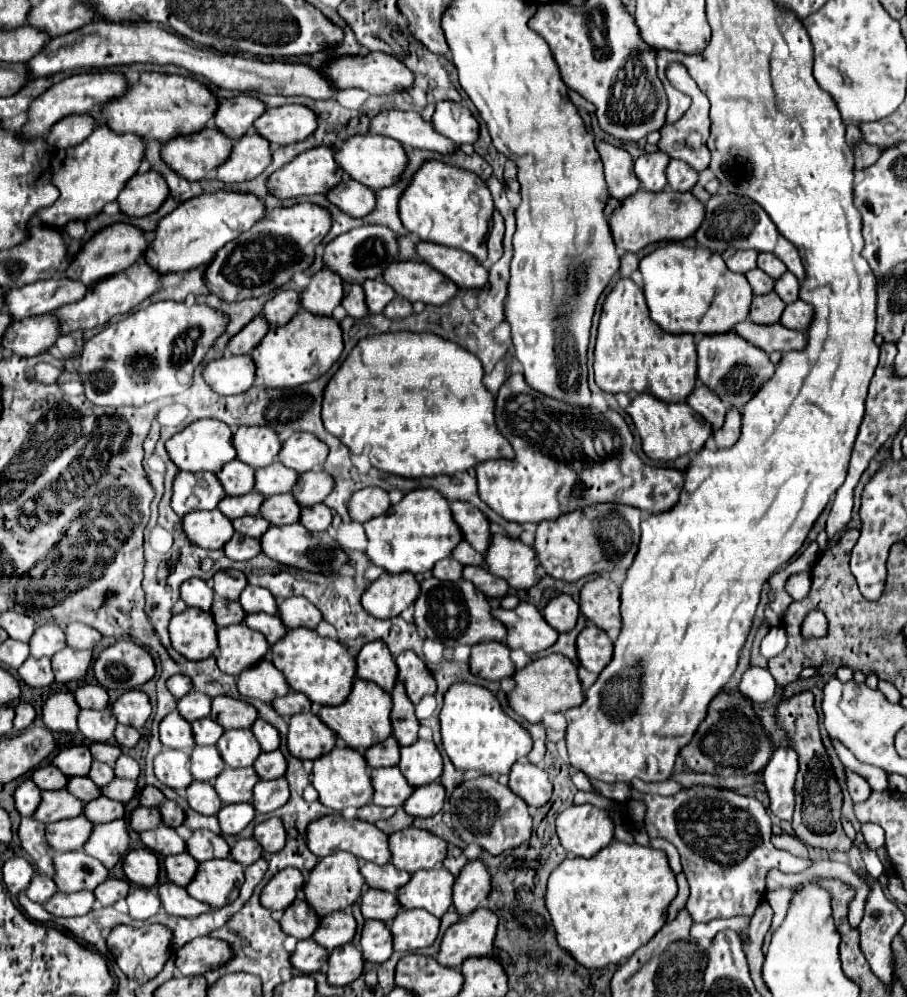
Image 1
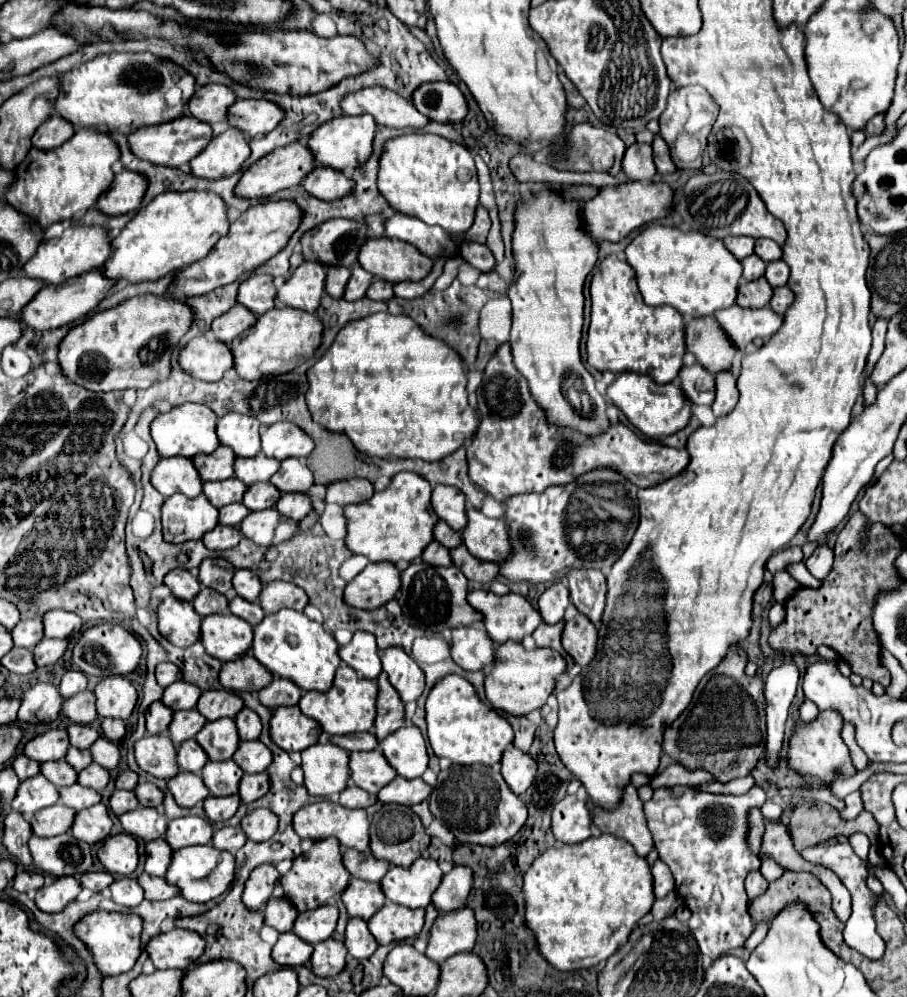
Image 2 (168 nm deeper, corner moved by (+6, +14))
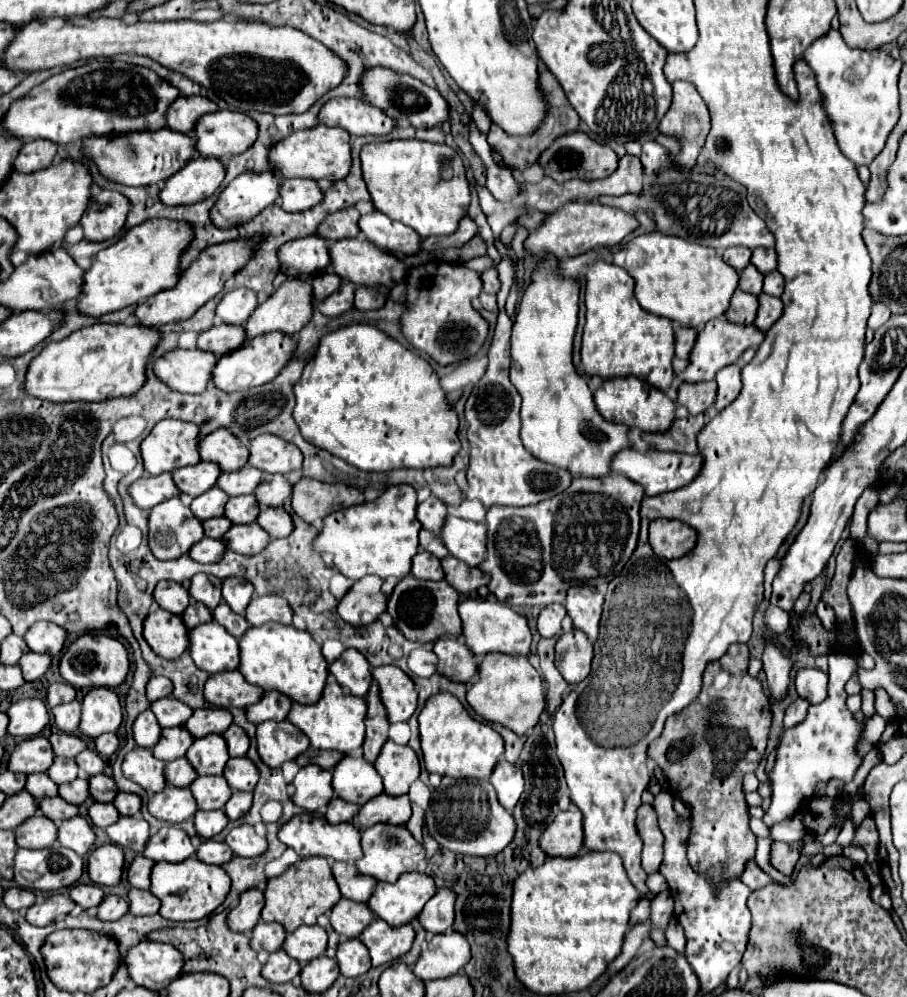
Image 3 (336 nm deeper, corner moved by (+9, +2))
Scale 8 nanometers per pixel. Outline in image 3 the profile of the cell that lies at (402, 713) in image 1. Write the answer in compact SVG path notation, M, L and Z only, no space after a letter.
M372 680L372 686L366 694L368 714L366 714L366 738L362 744L364 758L368 762L374 762L376 756L380 754L380 748L388 740L388 728L390 728L386 712L384 712L384 704L382 704L378 692L380 692L378 684L376 684L376 680Z

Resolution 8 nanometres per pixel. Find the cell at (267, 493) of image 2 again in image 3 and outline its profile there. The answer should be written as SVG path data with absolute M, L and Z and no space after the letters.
M252 494L230 498L226 508L224 508L224 516L232 524L250 524L250 522L254 522L256 512L260 512L260 506L256 504L256 498Z

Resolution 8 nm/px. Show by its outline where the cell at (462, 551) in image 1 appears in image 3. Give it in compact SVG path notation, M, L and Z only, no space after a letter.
M420 530L420 536L418 538L420 538L420 550L426 550L426 552L434 554L436 558L448 556L448 550L444 548L440 536L436 536L436 534L428 532L428 530Z

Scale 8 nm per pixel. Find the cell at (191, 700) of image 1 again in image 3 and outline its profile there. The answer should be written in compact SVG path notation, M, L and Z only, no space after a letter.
M166 696L166 698L152 702L150 710L154 712L154 716L158 718L158 724L162 728L182 726L188 720L188 716L192 716L192 708L188 708L186 704L180 704L180 700L176 700L172 696Z

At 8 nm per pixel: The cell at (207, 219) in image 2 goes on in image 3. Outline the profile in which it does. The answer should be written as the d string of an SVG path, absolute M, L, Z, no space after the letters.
M146 220L144 224L130 228L116 244L96 254L96 260L84 274L76 310L82 316L100 318L126 306L140 304L164 288L172 288L178 280L180 256L190 240L192 228L188 228L188 224L176 224L176 220Z

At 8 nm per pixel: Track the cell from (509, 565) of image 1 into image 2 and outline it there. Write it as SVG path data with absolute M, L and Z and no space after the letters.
M467 508L467 528L463 530L463 542L479 560L503 564L513 554L509 538L509 526L505 520L483 516L479 510Z

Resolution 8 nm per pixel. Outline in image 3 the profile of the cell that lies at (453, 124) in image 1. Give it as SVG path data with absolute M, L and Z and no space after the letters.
M384 66L366 68L360 74L360 90L366 96L368 104L378 106L382 112L386 112L390 118L394 118L398 122L410 122L416 128L434 128L440 122L448 120L448 104L438 94L438 90L426 86L424 82L420 82L408 74L398 74Z

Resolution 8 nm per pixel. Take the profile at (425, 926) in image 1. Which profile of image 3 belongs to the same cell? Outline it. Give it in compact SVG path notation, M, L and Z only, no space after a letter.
M376 918L360 936L360 942L368 948L372 966L382 966L404 956L414 940L414 930L410 924L406 926L388 926L380 918Z

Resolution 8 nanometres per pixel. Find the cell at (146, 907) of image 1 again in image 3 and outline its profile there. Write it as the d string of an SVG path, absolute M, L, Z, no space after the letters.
M108 894L108 896L104 896L104 900L100 902L96 916L98 916L100 920L110 920L110 922L114 922L114 920L118 920L120 916L124 916L126 912L128 912L126 900L120 898L120 896Z

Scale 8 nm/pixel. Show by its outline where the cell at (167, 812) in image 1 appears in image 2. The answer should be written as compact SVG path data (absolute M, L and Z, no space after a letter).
M151 782L139 784L139 788L135 788L135 794L137 794L137 798L139 798L139 802L143 806L153 806L157 810L163 806L163 796L165 794L155 784L151 784Z

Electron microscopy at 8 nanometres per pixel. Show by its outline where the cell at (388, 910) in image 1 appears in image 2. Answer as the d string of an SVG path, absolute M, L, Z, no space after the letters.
M351 878L349 886L343 892L343 902L347 906L349 918L359 916L363 920L371 920L371 916L379 908L383 908L385 896L383 896L383 890L377 882Z

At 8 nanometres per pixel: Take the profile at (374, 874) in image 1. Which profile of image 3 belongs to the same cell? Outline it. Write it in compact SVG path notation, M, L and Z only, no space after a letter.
M334 862L332 874L340 886L342 898L348 898L354 902L366 902L368 896L372 894L372 888L376 886L376 880L372 880L372 876L360 876L354 864Z

